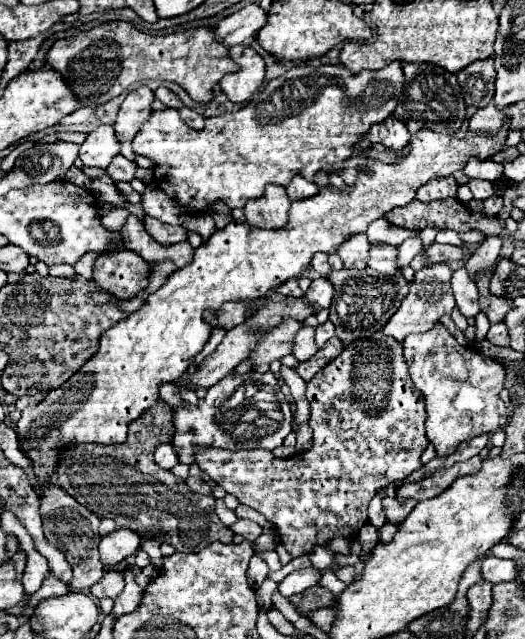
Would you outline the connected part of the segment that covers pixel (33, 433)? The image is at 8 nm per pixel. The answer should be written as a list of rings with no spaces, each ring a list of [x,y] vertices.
[[[505,122],[491,138],[485,134],[473,134],[471,130],[465,130],[463,138],[455,138],[455,134],[437,134],[429,130],[417,130],[409,144],[403,148],[407,154],[397,158],[397,162],[381,162],[381,160],[369,160],[363,170],[357,170],[357,182],[353,186],[345,186],[343,190],[335,186],[321,188],[319,194],[313,198],[305,198],[301,202],[291,202],[289,210],[289,222],[281,230],[261,230],[255,226],[249,226],[247,222],[229,222],[223,230],[217,230],[209,236],[195,252],[193,260],[169,274],[167,282],[153,294],[147,296],[141,310],[129,314],[129,318],[121,320],[117,326],[109,328],[99,338],[99,350],[69,378],[63,386],[49,392],[45,400],[35,406],[23,410],[21,420],[17,422],[17,434],[21,442],[21,450],[33,460],[35,474],[39,476],[39,482],[49,482],[51,474],[55,472],[55,464],[59,458],[59,450],[73,442],[99,442],[99,444],[115,444],[125,442],[127,438],[127,424],[135,418],[139,418],[147,408],[155,406],[159,400],[157,386],[161,382],[173,382],[177,380],[189,366],[189,360],[195,358],[203,346],[207,344],[213,326],[205,322],[203,312],[205,310],[219,310],[223,302],[227,300],[245,300],[251,302],[255,298],[263,298],[267,290],[283,284],[289,278],[299,278],[303,270],[309,266],[315,252],[331,254],[337,250],[337,246],[349,236],[357,232],[365,232],[369,222],[383,218],[385,212],[393,210],[395,206],[405,206],[415,198],[415,192],[419,186],[427,184],[435,176],[451,176],[455,170],[465,168],[469,158],[491,158],[493,154],[501,152],[505,146],[505,138],[509,132],[509,122]]]

